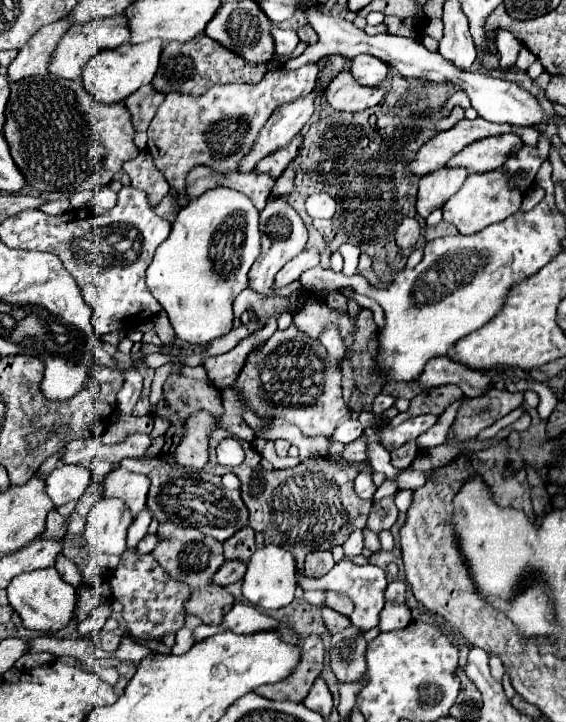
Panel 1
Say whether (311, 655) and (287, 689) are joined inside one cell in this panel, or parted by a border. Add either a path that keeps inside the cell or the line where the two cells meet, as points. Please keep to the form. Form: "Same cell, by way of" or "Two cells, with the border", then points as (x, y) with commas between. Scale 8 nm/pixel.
Same cell, by way of (302, 672)

